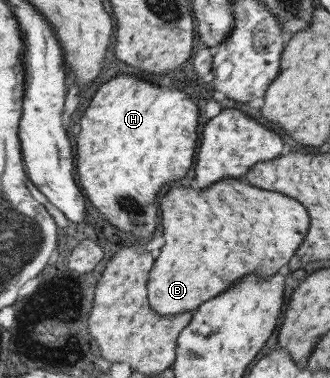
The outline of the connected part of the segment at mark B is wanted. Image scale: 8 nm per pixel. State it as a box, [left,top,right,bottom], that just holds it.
[146,178,309,316]

